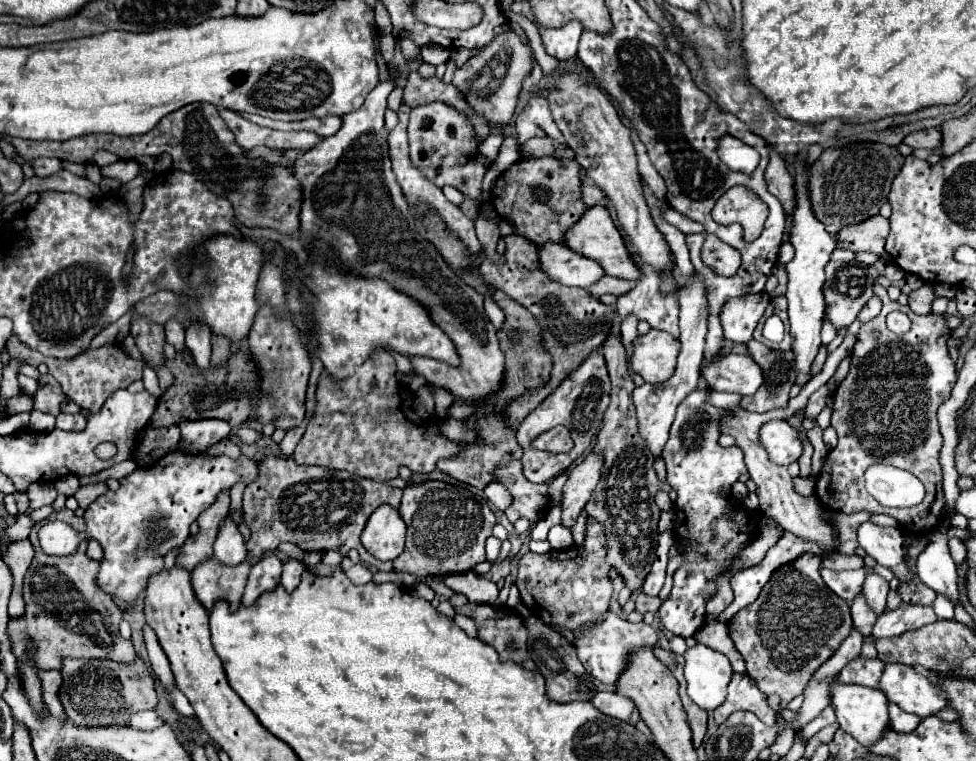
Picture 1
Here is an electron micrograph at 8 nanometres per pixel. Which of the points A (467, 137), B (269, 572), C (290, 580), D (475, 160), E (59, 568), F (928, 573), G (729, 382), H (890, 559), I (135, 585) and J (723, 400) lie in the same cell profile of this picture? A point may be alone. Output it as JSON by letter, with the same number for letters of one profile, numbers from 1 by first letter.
{"A":1,"B":2,"C":3,"D":1,"E":4,"F":5,"G":6,"H":7,"I":8,"J":9}

